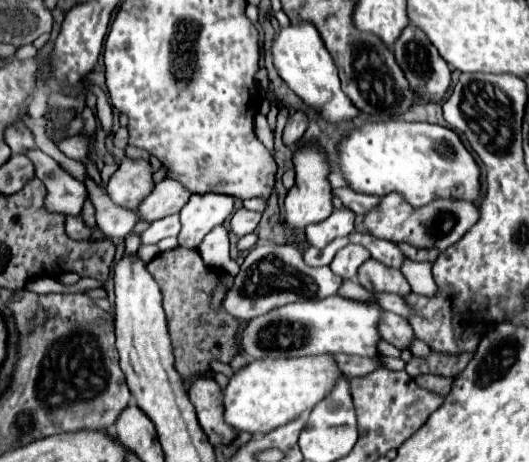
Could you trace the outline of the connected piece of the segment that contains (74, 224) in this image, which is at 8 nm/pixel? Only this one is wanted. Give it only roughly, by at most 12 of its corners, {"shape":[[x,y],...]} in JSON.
{"shape":[[67,216],[65,230],[71,240],[87,240],[91,230],[83,220]]}

